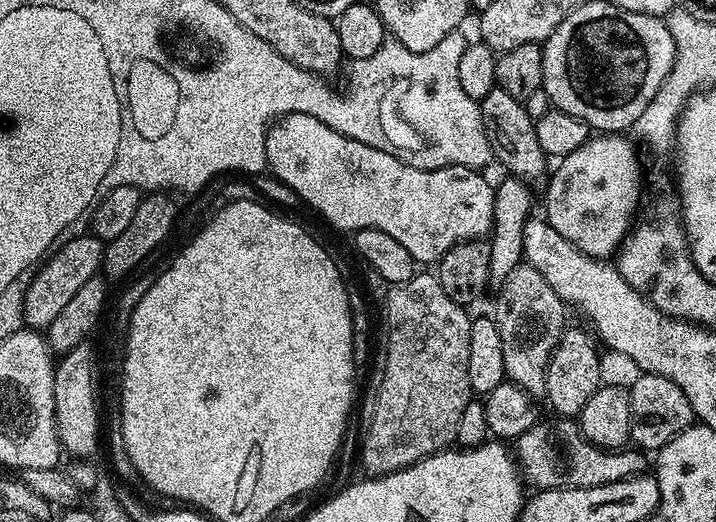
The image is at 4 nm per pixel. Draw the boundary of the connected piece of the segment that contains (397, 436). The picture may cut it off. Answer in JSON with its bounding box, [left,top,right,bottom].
[360,274,474,477]

